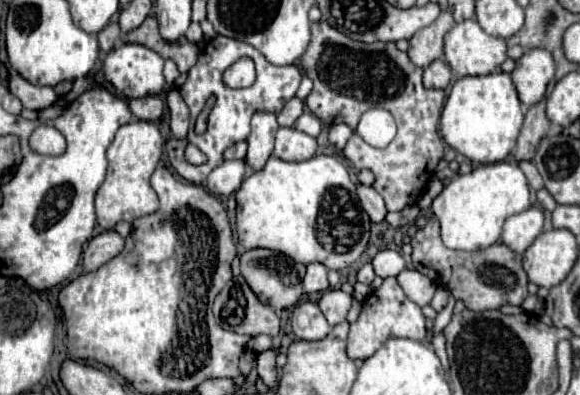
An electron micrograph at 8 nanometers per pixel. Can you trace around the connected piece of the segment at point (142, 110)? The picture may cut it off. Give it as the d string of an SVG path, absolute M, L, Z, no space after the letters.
M157 96L147 98L123 98L123 102L129 106L131 114L139 120L157 120L163 114L163 102Z

